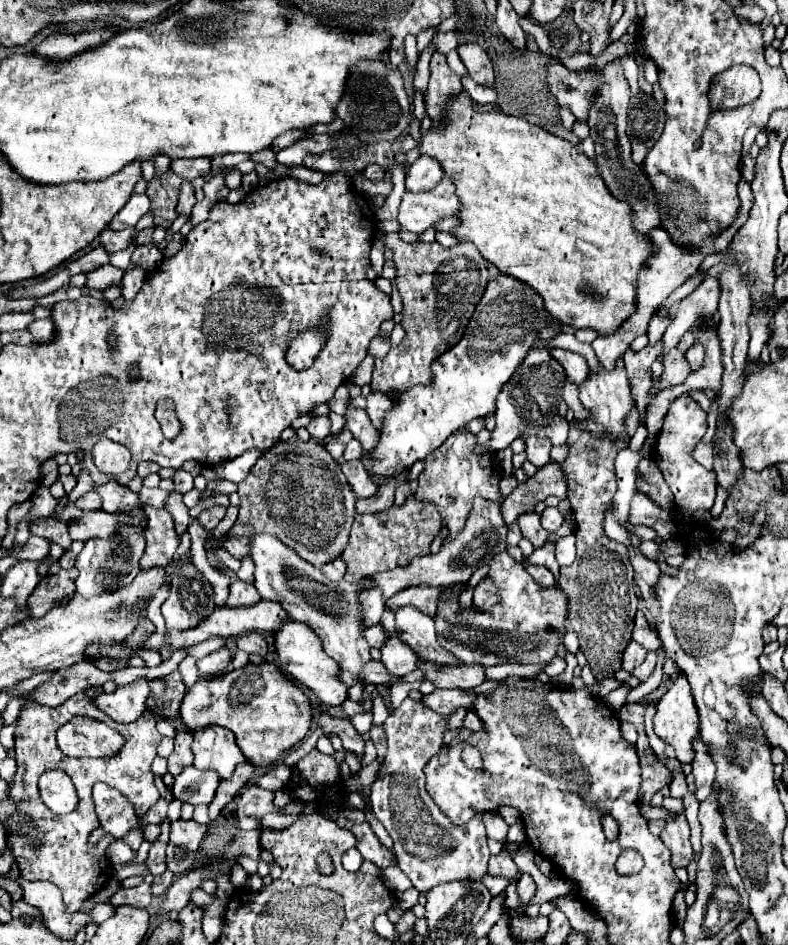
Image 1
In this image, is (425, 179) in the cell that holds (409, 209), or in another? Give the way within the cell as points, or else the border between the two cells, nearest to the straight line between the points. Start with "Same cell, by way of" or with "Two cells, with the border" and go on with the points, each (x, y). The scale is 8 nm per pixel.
Two cells, with the border (406, 191), (412, 193), (431, 191), (435, 186), (438, 186), (438, 183), (445, 176)

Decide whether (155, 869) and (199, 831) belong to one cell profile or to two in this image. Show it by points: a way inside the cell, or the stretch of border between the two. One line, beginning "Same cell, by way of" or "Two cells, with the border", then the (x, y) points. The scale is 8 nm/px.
Two cells, with the border (167, 868), (166, 851), (167, 844), (169, 841), (169, 834), (170, 831), (172, 831), (172, 823)

